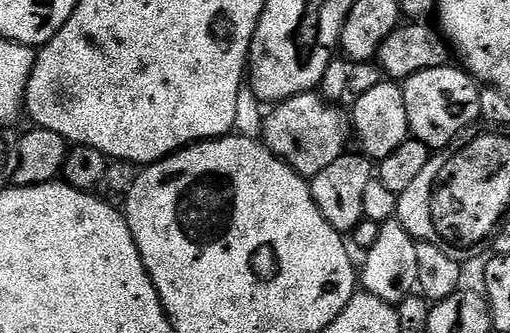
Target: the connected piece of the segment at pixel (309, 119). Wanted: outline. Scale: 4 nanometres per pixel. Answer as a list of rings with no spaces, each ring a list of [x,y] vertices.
[[[305,91],[302,95],[296,95],[290,99],[284,99],[282,103],[276,104],[264,116],[264,134],[263,142],[269,148],[270,153],[278,155],[295,174],[304,177],[306,180],[312,181],[319,173],[323,173],[323,169],[327,169],[327,165],[331,165],[331,161],[339,161],[339,157],[346,154],[345,147],[351,143],[351,119],[348,114],[345,115],[340,111],[336,102],[330,101],[320,93],[313,91]]]

